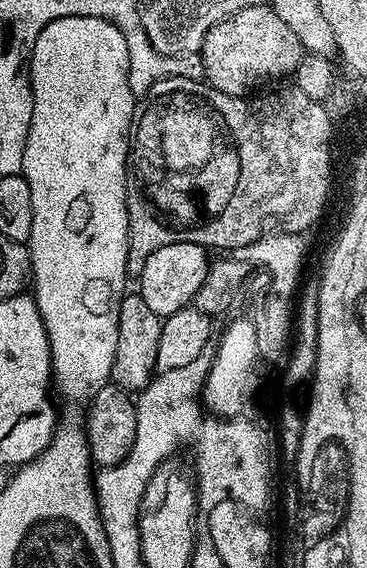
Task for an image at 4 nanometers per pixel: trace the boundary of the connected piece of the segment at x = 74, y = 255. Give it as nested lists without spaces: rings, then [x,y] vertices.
[[[82,16],[59,18],[50,24],[46,24],[46,28],[42,28],[42,32],[38,32],[38,40],[34,40],[34,52],[32,53],[32,58],[28,62],[28,75],[32,77],[34,112],[30,116],[30,136],[26,136],[26,152],[22,156],[22,168],[24,169],[23,175],[26,184],[30,184],[30,204],[34,204],[34,224],[30,228],[30,240],[26,244],[30,259],[30,282],[31,285],[36,285],[36,291],[34,291],[36,307],[44,321],[46,336],[50,344],[50,352],[52,353],[52,381],[54,383],[55,393],[57,395],[60,393],[68,402],[81,402],[81,404],[87,404],[92,401],[94,395],[97,394],[103,386],[109,385],[112,377],[112,369],[114,368],[114,348],[118,348],[118,308],[126,293],[124,281],[129,281],[130,278],[128,269],[126,268],[126,260],[128,259],[128,144],[132,133],[132,120],[136,117],[138,109],[137,95],[133,94],[130,84],[128,83],[130,80],[130,48],[126,48],[126,36],[124,33],[112,22],[107,22],[101,18],[83,18]]]

